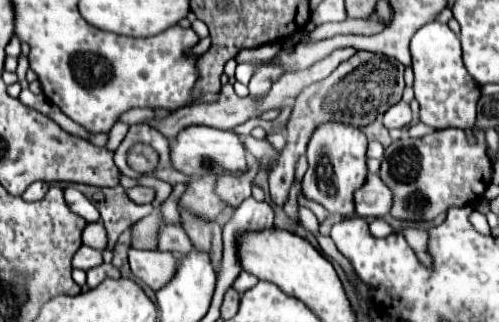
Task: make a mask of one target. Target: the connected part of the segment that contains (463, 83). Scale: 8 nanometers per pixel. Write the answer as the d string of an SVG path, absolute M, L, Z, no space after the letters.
M424 24L410 40L410 54L416 76L414 92L420 102L420 122L430 128L474 128L480 86L464 68L460 40L448 24Z

